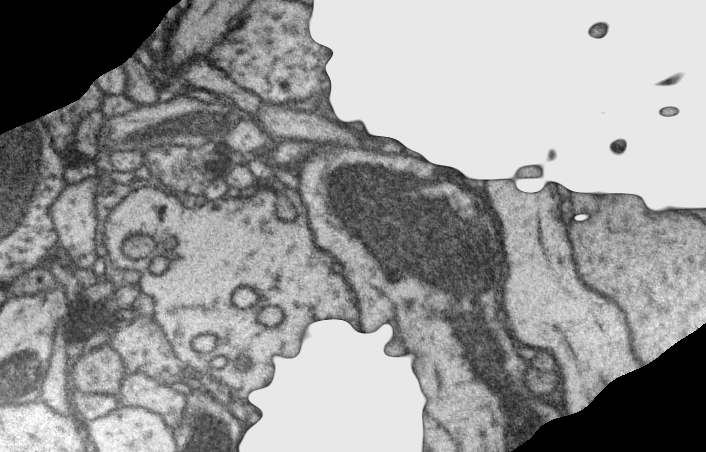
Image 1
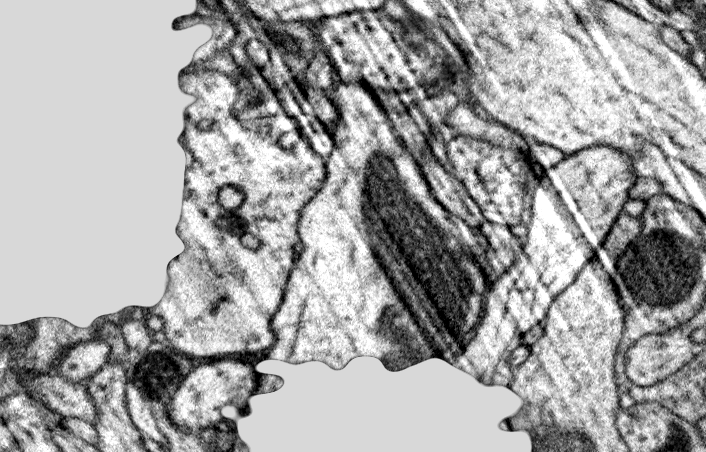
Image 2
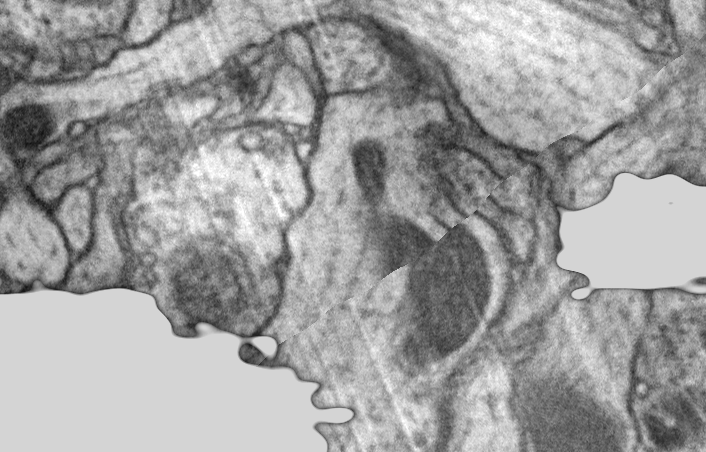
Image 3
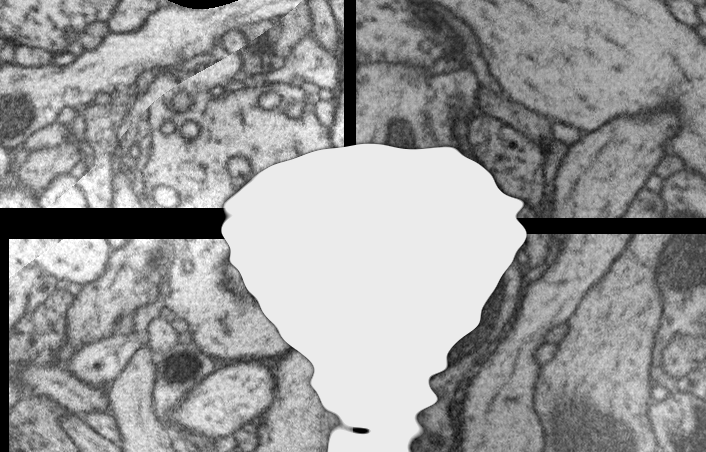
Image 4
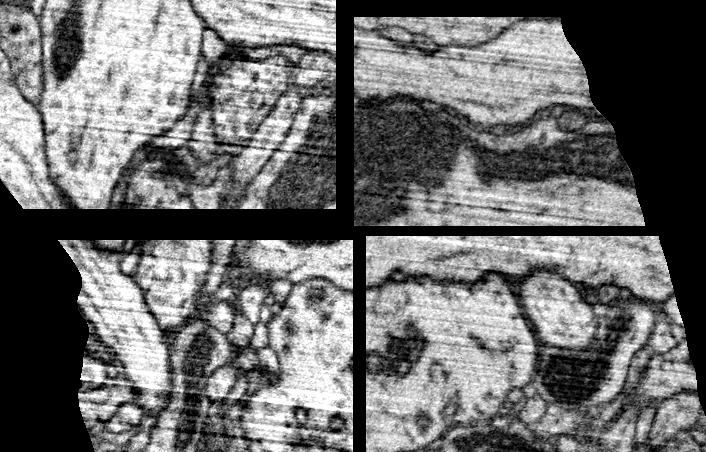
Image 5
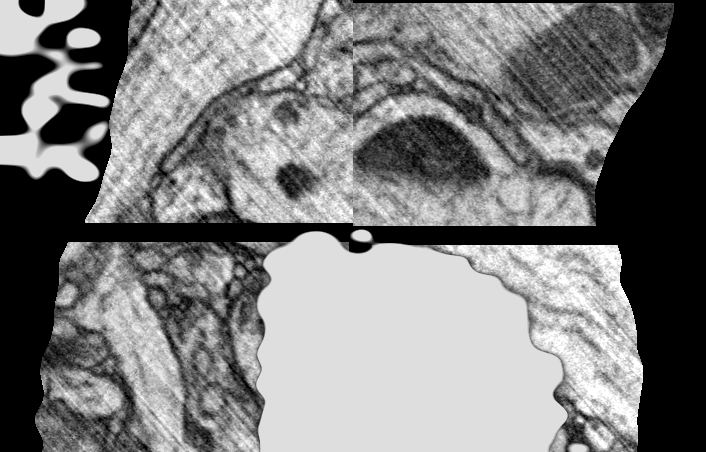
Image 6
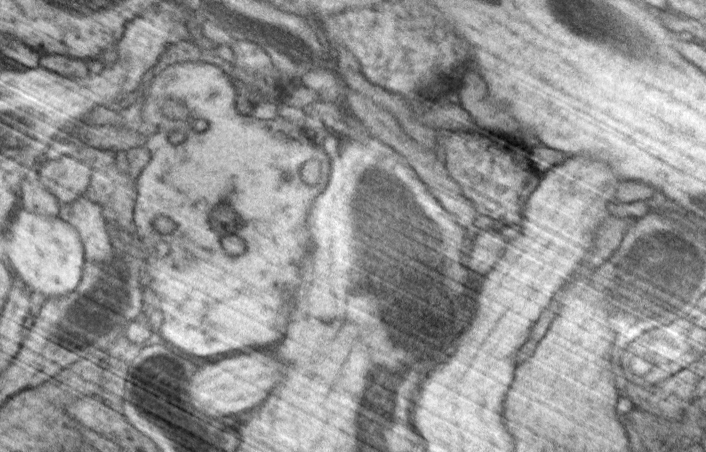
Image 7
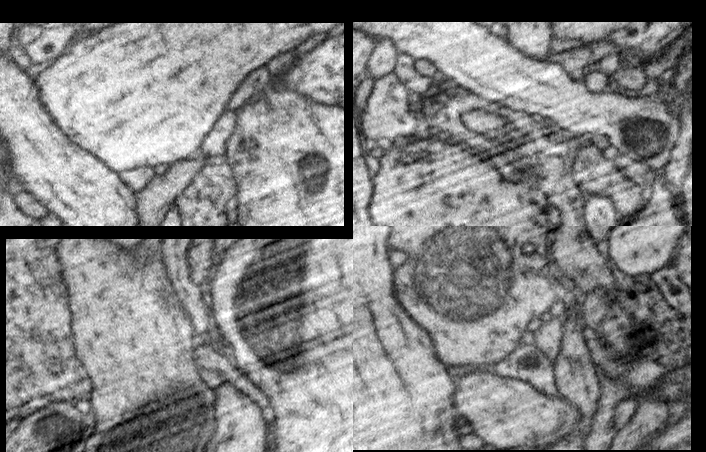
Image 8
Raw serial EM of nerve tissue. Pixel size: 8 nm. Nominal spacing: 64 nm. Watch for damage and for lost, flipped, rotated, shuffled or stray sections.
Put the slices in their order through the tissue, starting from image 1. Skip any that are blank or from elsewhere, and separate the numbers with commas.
1, 7, 5, 2, 4, 3, 8, 6

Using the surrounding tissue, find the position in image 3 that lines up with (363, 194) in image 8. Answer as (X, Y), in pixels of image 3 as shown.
(314, 181)

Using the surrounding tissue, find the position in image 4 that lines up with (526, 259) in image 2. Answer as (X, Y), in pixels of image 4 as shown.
(557, 253)

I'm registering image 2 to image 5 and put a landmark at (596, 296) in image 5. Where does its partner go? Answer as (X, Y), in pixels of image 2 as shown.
(227, 429)

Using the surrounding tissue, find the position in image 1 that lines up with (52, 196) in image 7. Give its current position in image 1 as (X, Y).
(99, 391)

